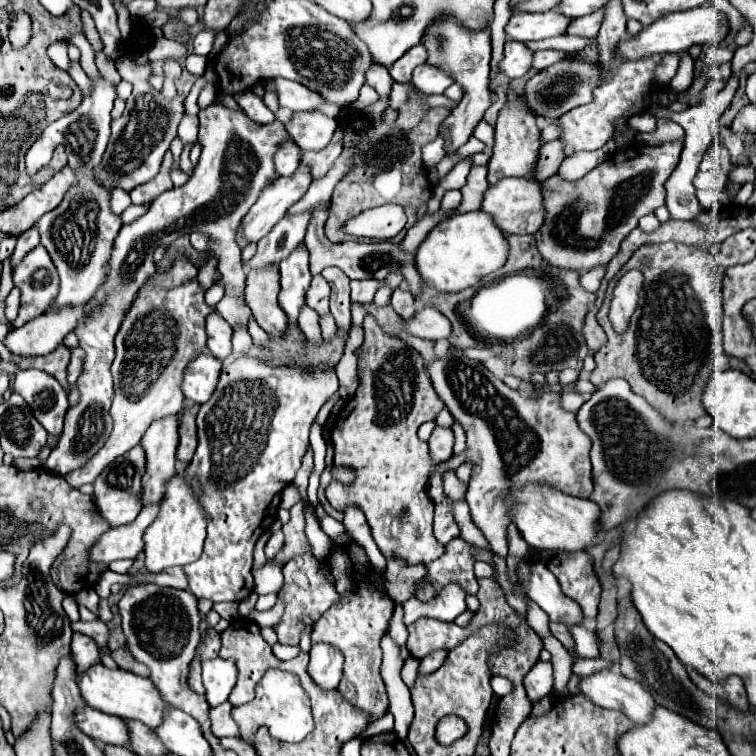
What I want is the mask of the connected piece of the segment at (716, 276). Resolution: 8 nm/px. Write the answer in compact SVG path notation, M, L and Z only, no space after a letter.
M668 241L636 249L624 265L624 271L630 269L638 269L644 275L638 307L632 315L630 329L622 335L612 331L608 319L602 319L602 311L598 313L608 341L594 353L596 369L590 381L602 385L622 377L636 395L644 397L668 421L694 421L706 413L702 389L714 371L710 369L714 345L722 343L722 279L726 267L706 249Z

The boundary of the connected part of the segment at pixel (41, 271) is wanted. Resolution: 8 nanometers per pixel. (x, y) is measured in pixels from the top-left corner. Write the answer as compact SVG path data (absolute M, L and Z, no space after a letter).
M42 245L32 249L20 261L18 269L14 271L14 285L22 291L22 307L12 325L22 327L42 315L56 299L60 289L58 271Z

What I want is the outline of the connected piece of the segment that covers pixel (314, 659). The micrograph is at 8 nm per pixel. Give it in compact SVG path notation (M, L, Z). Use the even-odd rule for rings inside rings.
M316 643L312 647L308 673L322 689L334 689L340 683L342 665L344 665L344 655L340 653L338 647L328 643Z

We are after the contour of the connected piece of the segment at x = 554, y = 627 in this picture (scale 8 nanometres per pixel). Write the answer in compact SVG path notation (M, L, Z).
M550 623L550 631L552 631L552 635L566 647L566 651L572 655L572 659L576 659L576 655L570 651L570 649L574 647L574 641L572 641L572 635L570 635L568 627L566 627L564 623Z

